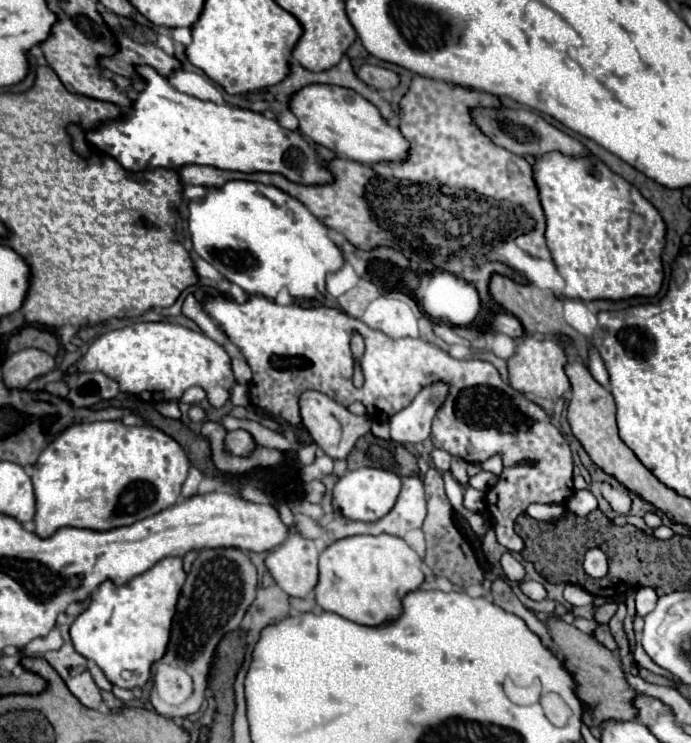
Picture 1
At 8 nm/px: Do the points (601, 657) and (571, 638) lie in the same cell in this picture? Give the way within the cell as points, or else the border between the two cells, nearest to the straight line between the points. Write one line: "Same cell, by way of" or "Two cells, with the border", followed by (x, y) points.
Same cell, by way of (587, 647)

